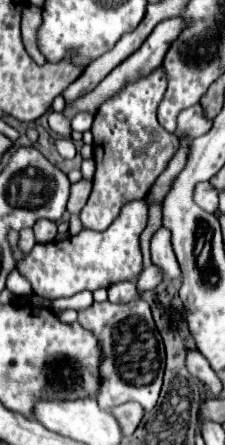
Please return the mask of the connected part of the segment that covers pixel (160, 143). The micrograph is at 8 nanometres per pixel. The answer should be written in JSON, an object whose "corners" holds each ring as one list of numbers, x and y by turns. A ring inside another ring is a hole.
{"corners":[[158,68,154,74,138,80,136,84,128,84,124,92,108,100,108,104,102,104,102,110,96,112,92,124,96,174,92,194,80,212,84,228,96,232,106,230,116,220,124,204,130,200,142,200,148,194,148,188,154,184,176,152,180,140,166,132,156,118,164,92,166,76,164,70]]}

